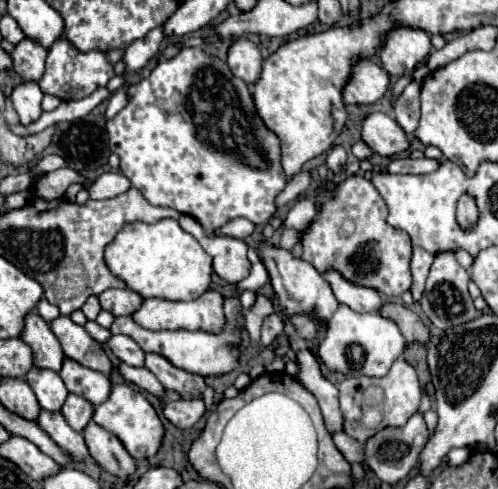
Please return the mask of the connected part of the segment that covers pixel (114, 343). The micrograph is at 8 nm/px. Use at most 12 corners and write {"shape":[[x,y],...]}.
{"shape":[[128,335],[106,345],[124,363],[142,367],[144,351]]}

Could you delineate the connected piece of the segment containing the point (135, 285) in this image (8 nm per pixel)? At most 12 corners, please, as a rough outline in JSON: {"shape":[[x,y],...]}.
{"shape":[[176,219],[126,225],[106,265],[142,297],[192,301],[212,257]]}

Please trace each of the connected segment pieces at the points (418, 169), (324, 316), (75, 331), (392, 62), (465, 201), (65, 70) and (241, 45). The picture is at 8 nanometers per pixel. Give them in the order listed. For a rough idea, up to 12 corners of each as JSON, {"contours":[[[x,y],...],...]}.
{"contours":[[[394,159],[388,173],[432,173],[440,159]],[[258,245],[282,315],[338,307],[320,273],[290,251]],[[50,323],[64,355],[110,377],[112,361],[84,327]],[[426,31],[388,33],[380,59],[390,75],[406,75],[432,51]],[[462,195],[458,201],[458,223],[468,227],[478,219],[474,199]],[[66,37],[48,51],[38,81],[58,99],[106,87],[114,69],[100,51],[78,51]],[[236,39],[228,67],[254,85],[262,73],[262,55],[252,41]]]}

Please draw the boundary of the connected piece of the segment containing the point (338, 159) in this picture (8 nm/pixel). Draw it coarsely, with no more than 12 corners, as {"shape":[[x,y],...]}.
{"shape":[[344,147],[328,153],[326,165],[340,171],[346,165],[348,153]]}

